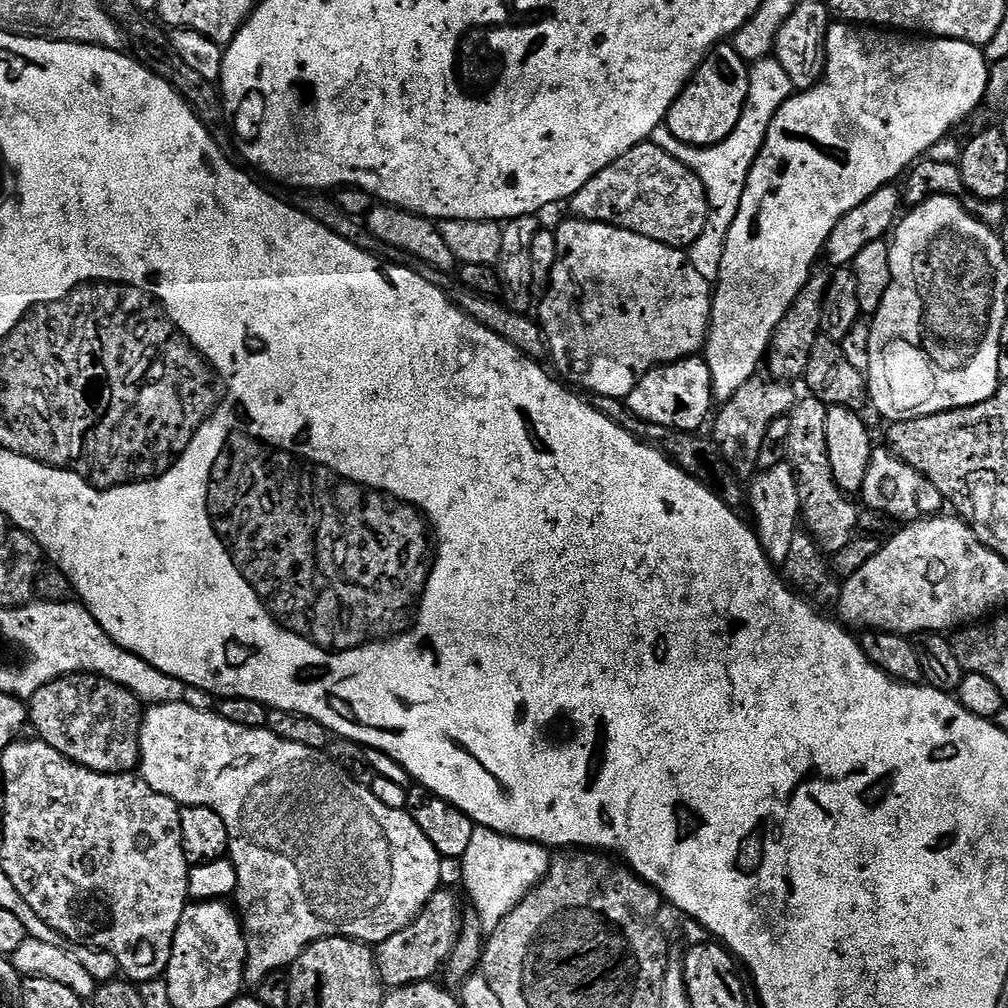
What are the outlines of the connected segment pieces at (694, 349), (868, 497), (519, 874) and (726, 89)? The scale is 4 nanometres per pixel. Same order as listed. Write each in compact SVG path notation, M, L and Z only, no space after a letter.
M568 218L561 228L555 229L556 245L560 255L556 258L556 265L552 271L552 280L546 289L544 301L539 301L538 323L544 330L546 341L546 352L552 355L551 367L559 373L561 377L569 376L573 380L573 385L581 384L585 388L583 391L597 392L600 396L609 396L612 400L623 401L638 386L640 379L646 375L651 368L659 368L661 364L673 364L676 360L684 360L688 356L695 356L703 349L708 339L708 323L712 321L712 293L713 285L688 261L687 251L678 248L668 248L662 242L654 242L654 238L642 238L642 234L634 234L625 228L610 226L602 222L590 222L589 220L577 220Z
M877 447L870 458L870 466L866 466L866 482L862 489L862 497L876 512L885 512L892 520L915 522L929 516L935 516L945 507L944 495L914 466L902 462L887 447Z
M477 826L458 867L464 879L464 888L476 907L479 927L485 933L492 933L516 909L518 902L522 902L524 895L543 880L549 863L550 852L543 844L503 836L489 828Z
M731 43L717 44L700 63L700 69L692 75L674 106L670 106L666 121L670 134L690 147L704 148L722 143L742 118L750 82L749 65L732 49Z

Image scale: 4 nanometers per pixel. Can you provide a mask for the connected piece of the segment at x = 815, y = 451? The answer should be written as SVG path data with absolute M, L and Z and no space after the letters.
M804 394L797 399L796 405L792 408L791 412L788 413L787 418L790 422L790 438L788 439L788 455L787 459L792 465L792 471L796 474L796 481L798 482L798 494L800 495L800 515L802 517L802 524L805 529L811 535L816 537L816 543L824 549L825 553L835 554L840 552L851 542L853 536L857 535L858 527L856 528L856 523L859 522L860 516L856 513L856 504L855 499L850 498L849 493L844 492L839 486L838 482L834 482L834 474L830 470L830 458L826 454L826 414L828 413L829 407L826 404L823 404L818 397L811 394Z

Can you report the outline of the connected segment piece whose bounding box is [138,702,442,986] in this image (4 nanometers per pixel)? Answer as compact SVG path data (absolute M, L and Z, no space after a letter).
M189 702L178 704L158 704L149 707L143 713L140 721L140 762L138 772L142 779L148 783L158 794L166 794L171 800L181 806L193 808L194 806L206 806L226 822L226 834L228 835L228 856L236 871L236 890L234 893L235 911L238 913L244 930L246 942L246 958L244 959L245 985L255 986L261 984L272 972L287 969L303 954L314 942L331 936L346 936L350 940L361 940L363 944L375 946L386 942L390 934L398 934L430 902L430 898L441 887L440 864L442 858L438 850L418 830L418 822L414 822L412 815L402 808L391 808L374 798L371 787L367 784L359 784L346 770L339 768L323 751L310 746L298 746L298 742L290 742L278 738L278 734L269 732L267 728L247 728L238 726L226 718L220 716L219 711L203 712L195 708Z

